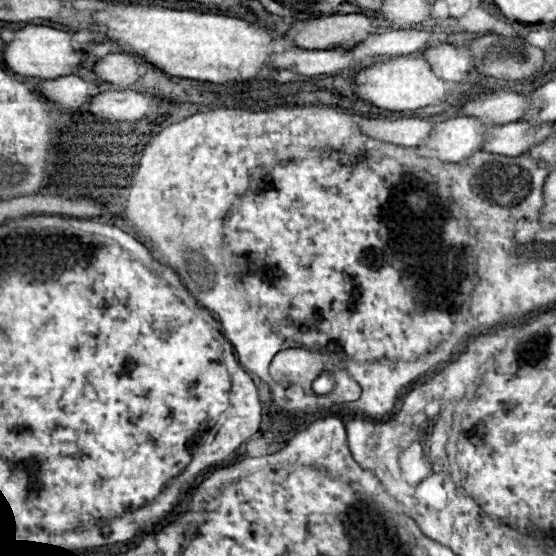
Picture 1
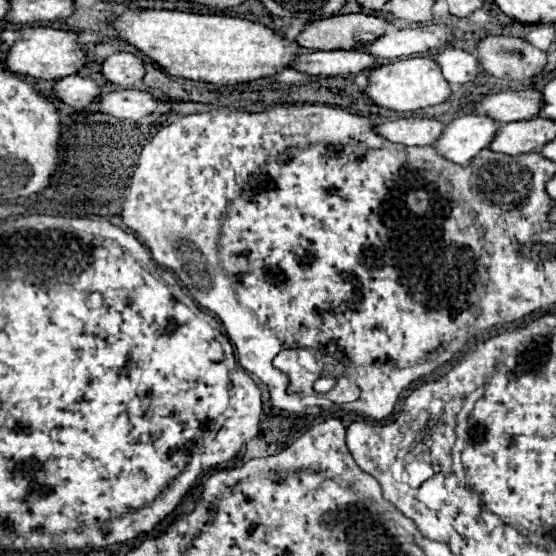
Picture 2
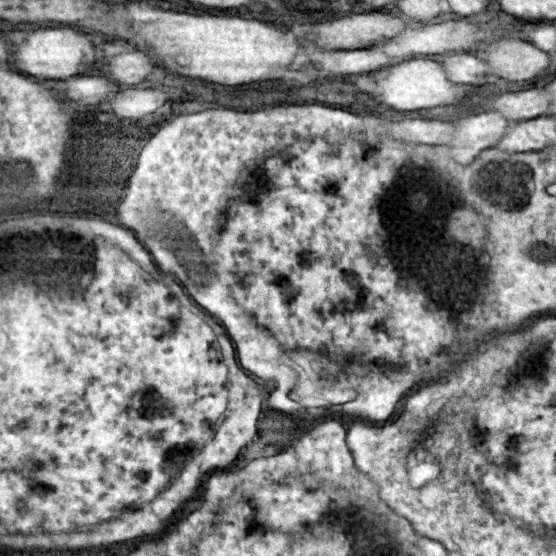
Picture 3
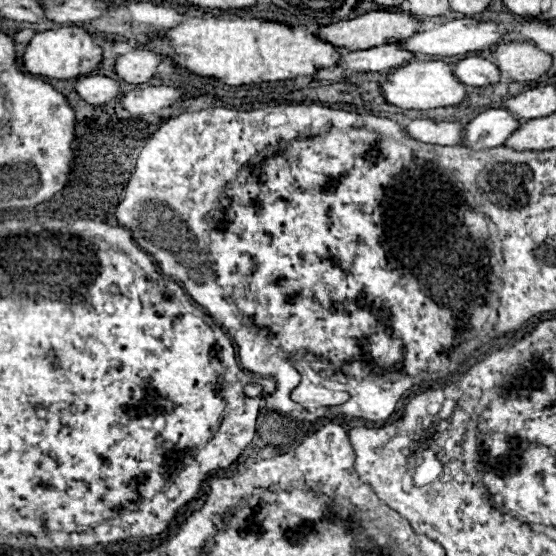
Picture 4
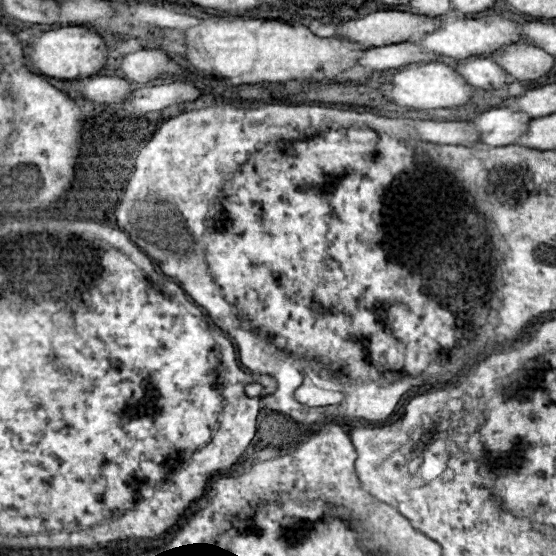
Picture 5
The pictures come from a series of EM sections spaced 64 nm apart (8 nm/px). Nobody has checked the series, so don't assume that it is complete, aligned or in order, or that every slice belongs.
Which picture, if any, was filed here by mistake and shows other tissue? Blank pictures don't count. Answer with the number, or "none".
none

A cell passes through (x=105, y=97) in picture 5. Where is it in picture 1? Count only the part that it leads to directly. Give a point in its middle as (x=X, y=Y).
(x=72, y=91)

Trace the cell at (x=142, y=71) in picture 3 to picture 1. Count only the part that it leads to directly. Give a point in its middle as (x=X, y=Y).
(x=119, y=70)

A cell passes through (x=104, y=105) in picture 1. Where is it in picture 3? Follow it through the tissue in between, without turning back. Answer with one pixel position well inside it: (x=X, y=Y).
(x=136, y=103)

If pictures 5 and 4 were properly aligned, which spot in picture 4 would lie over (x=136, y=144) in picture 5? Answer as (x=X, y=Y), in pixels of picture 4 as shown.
(x=136, y=144)

